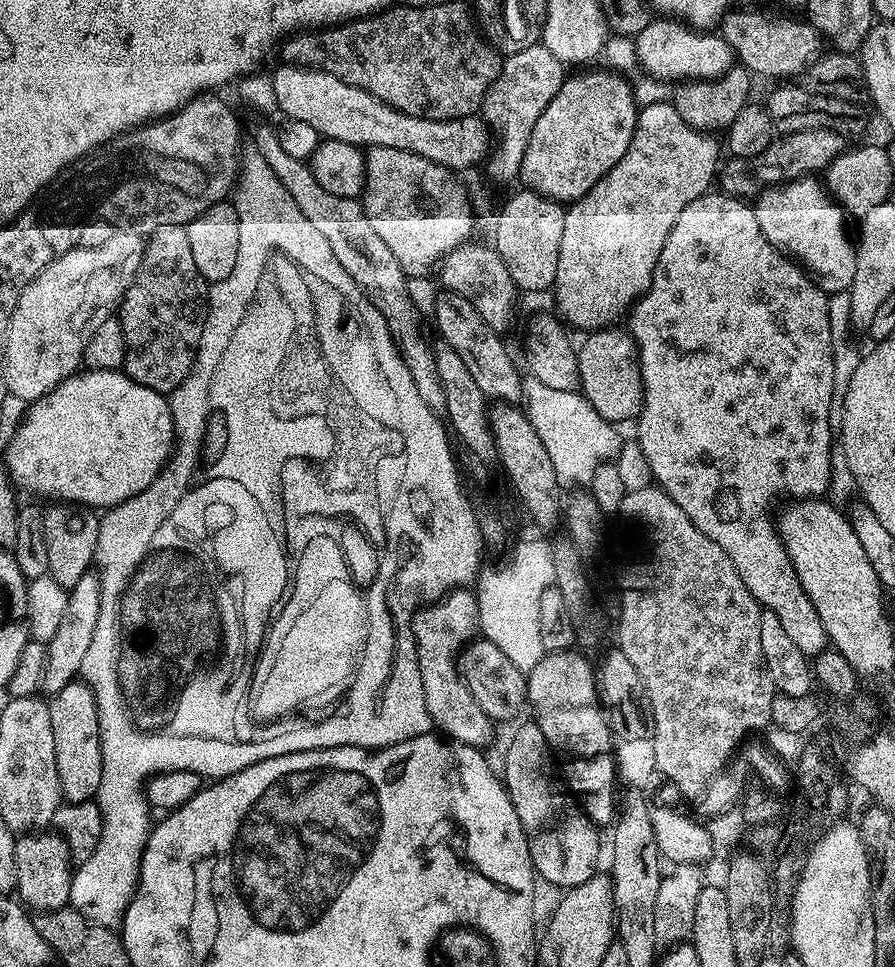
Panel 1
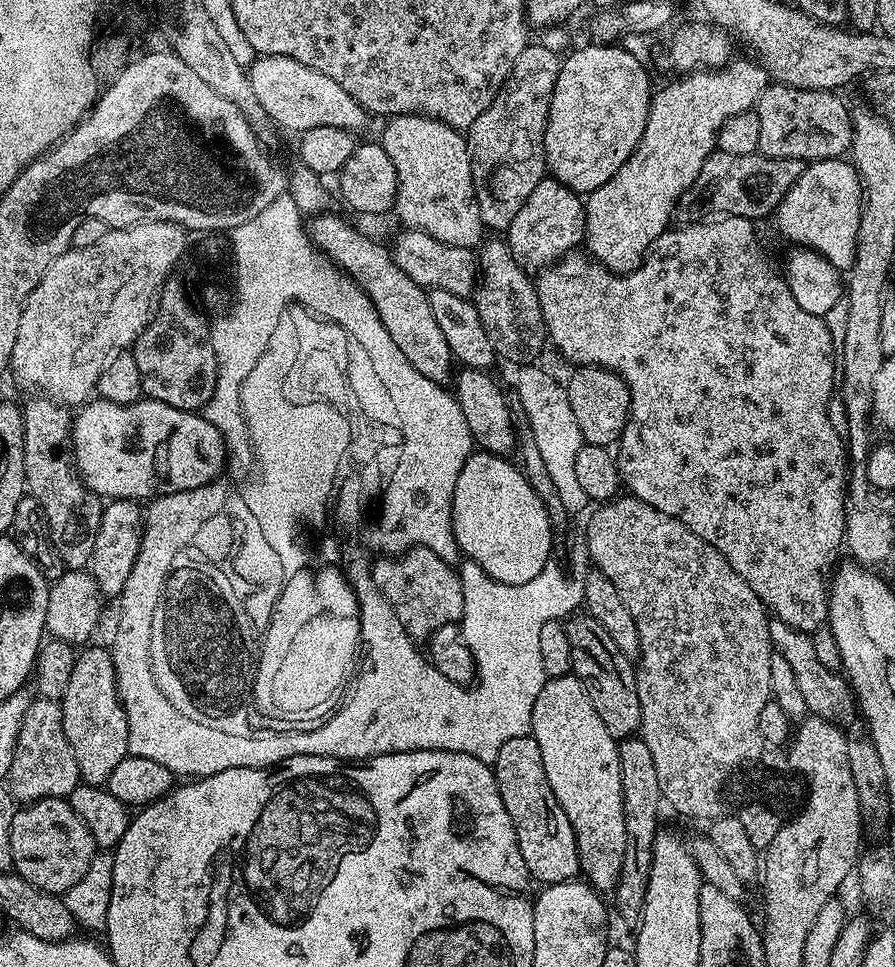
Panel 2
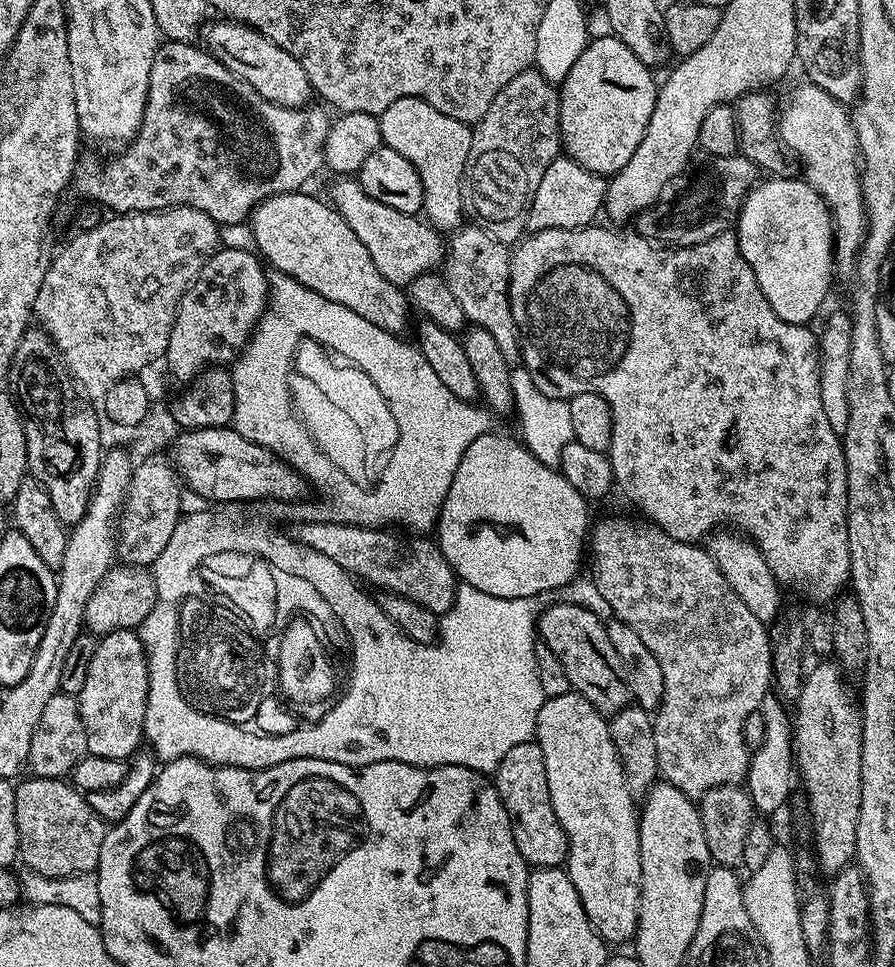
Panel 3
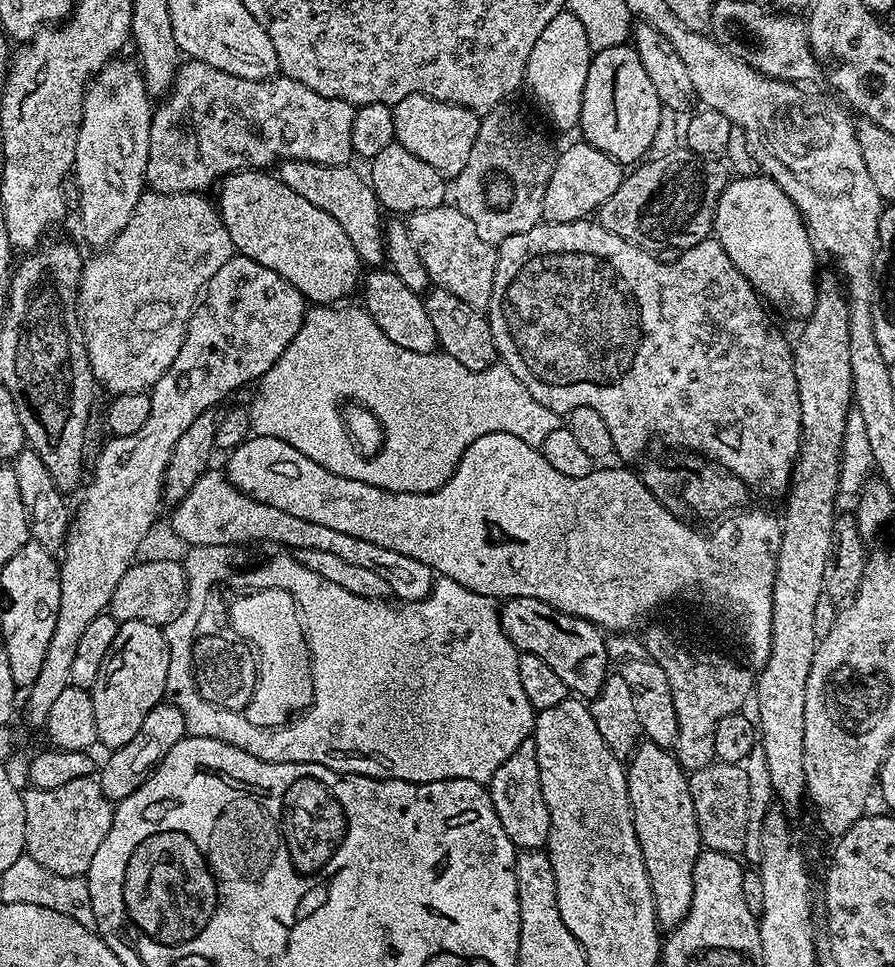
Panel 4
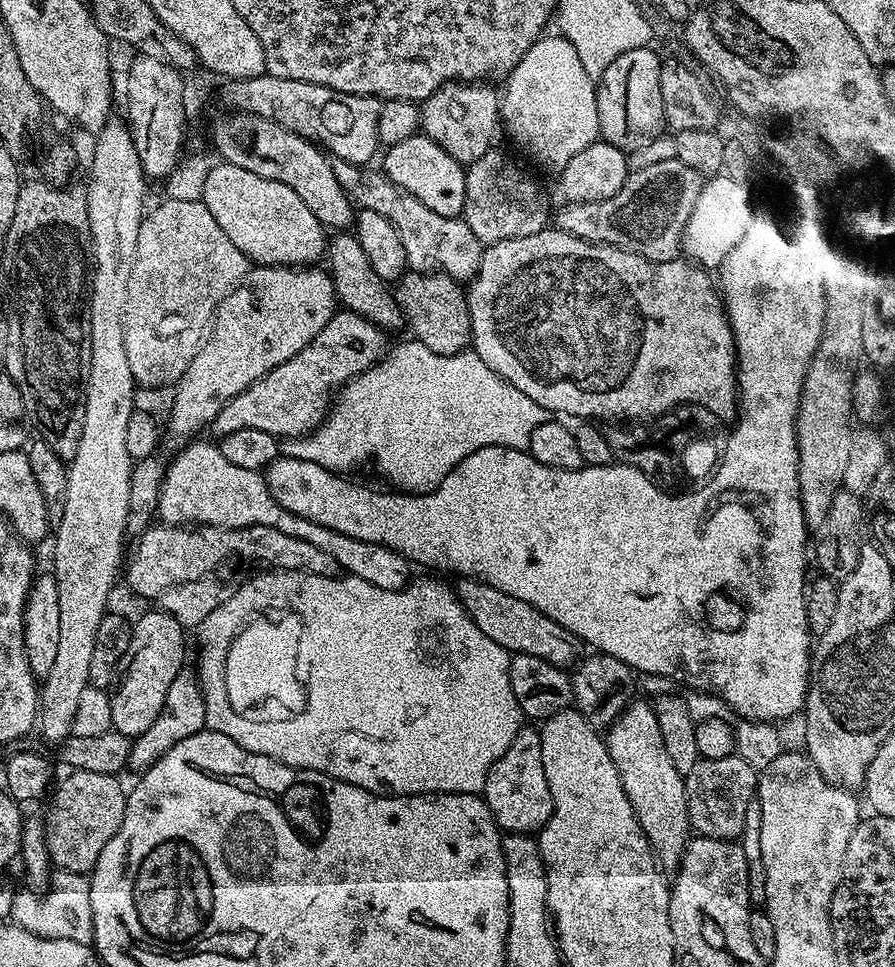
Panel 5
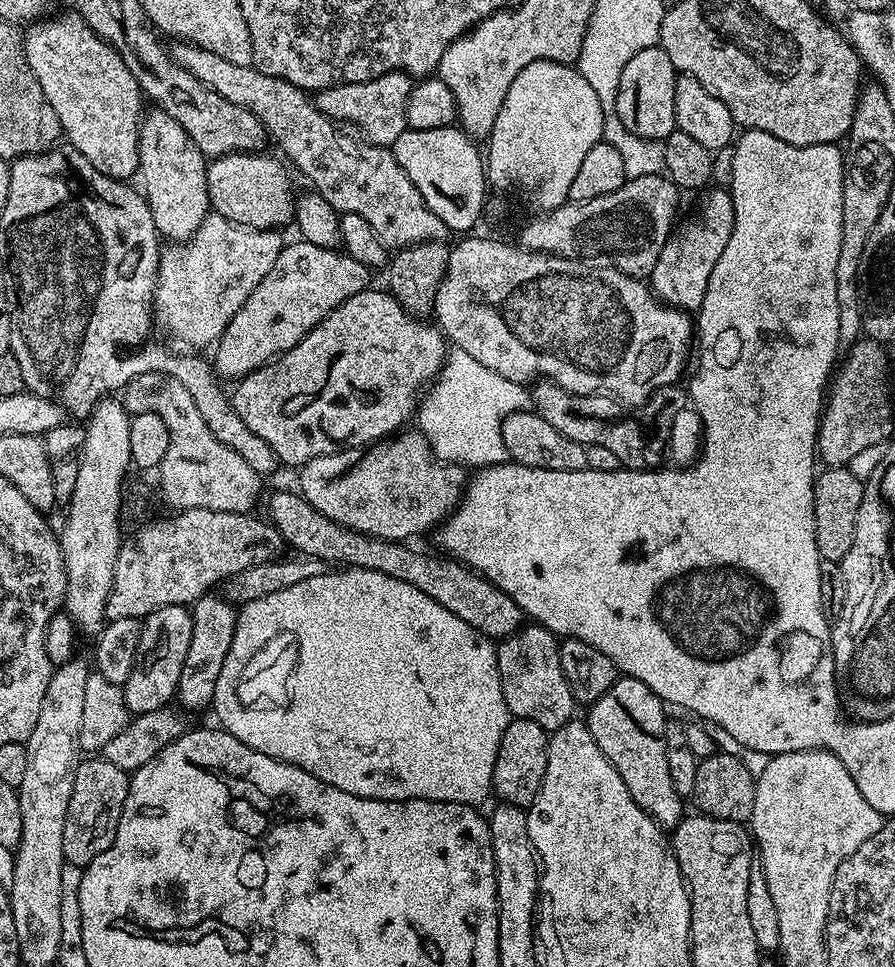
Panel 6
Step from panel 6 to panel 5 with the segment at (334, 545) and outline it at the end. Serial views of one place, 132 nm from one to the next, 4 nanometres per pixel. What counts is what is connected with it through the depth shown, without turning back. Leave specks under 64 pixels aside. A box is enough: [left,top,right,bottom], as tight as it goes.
[454,578,586,669]

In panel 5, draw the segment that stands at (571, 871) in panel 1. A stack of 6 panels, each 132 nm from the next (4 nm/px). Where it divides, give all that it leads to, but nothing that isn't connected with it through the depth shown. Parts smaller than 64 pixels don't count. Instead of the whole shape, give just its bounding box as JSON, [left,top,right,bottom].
[482,726,552,833]

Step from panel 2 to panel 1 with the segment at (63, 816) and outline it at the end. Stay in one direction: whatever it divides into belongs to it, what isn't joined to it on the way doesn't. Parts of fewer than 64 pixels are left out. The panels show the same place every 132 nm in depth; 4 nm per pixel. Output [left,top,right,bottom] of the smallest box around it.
[14,830,74,912]

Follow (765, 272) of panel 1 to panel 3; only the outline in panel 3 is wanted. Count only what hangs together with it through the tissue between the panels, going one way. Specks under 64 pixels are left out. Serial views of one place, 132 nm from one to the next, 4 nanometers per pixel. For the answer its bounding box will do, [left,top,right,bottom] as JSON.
[508,226,852,601]

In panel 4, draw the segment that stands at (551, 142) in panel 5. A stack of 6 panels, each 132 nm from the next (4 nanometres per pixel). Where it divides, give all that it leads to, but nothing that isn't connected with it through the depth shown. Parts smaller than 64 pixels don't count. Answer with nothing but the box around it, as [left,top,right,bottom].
[524,10,593,129]

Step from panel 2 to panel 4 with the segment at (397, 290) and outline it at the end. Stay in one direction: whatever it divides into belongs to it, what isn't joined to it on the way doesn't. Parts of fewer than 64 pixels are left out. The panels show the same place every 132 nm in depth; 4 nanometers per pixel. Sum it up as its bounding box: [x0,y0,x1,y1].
[218,170,362,306]

